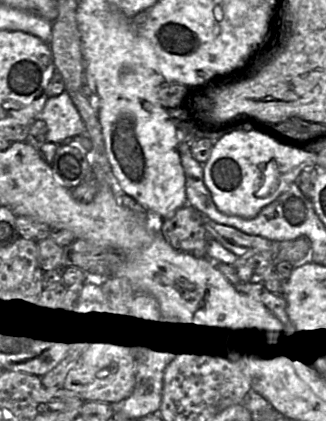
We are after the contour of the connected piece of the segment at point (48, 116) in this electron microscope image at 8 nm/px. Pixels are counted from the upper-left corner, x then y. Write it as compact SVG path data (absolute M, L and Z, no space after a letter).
M67 91L47 99L37 116L47 125L47 142L61 145L81 136L86 126Z

